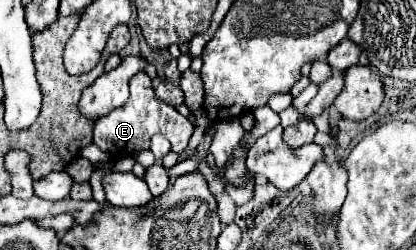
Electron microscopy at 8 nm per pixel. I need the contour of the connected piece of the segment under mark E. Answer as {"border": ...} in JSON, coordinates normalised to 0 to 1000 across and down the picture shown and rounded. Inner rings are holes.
{"border":[[[329,292],[315,332],[315,388],[300,412],[300,428],[276,436],[272,452],[243,468],[228,484],[228,516],[224,516],[224,572],[267,620],[267,636],[281,628],[300,628],[300,620],[320,620],[329,604],[358,596],[363,548],[368,540],[392,540],[411,564],[411,588],[421,612],[440,612],[450,588],[454,548],[464,540],[464,500],[454,468],[440,468],[421,428],[406,428],[397,412],[382,412],[363,340],[363,316],[353,308],[353,292]]]}

